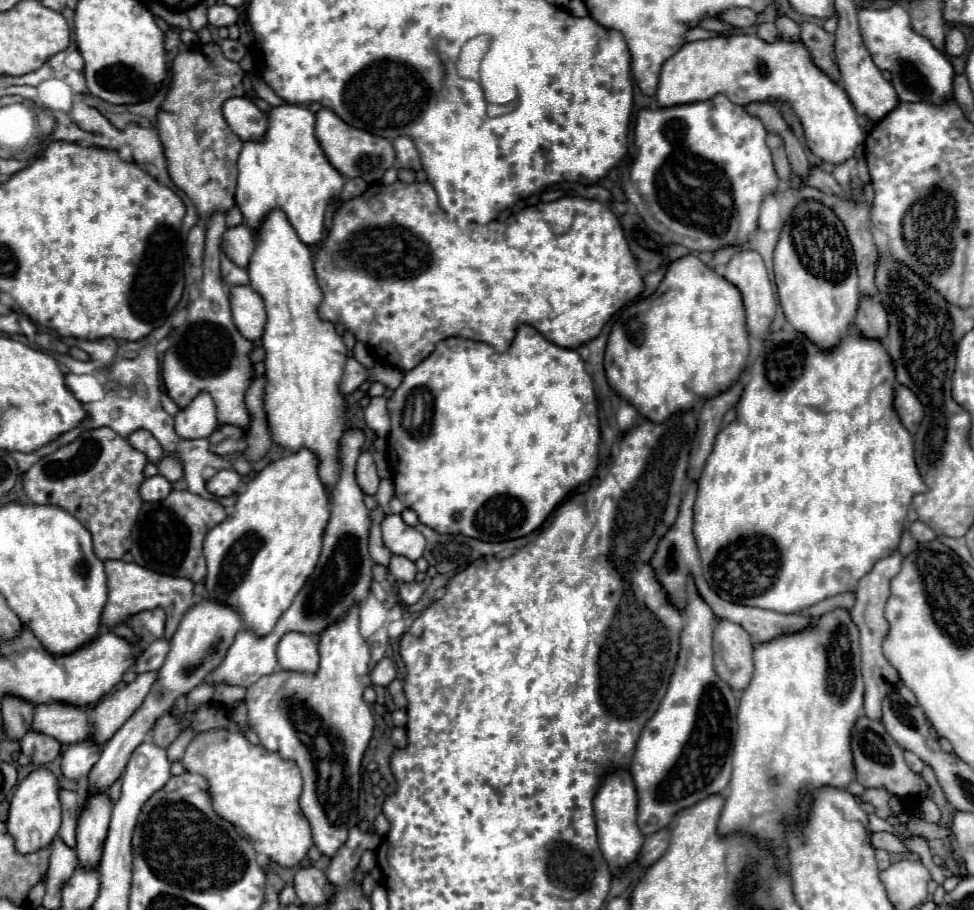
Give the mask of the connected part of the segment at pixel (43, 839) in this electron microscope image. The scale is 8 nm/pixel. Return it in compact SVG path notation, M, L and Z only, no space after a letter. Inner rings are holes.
M49 769L31 771L19 785L11 799L7 829L15 839L15 849L19 853L33 853L49 845L61 825L61 801L59 801L59 781L57 775Z

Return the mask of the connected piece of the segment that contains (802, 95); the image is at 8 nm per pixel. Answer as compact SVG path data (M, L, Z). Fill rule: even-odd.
M719 35L705 41L685 43L663 63L657 85L659 107L697 103L715 93L723 93L739 105L765 101L767 97L777 103L789 101L801 119L809 149L815 157L831 165L845 163L853 157L855 147L865 141L865 133L859 127L855 107L847 93L815 67L803 43L785 43L781 39L765 43L755 35Z

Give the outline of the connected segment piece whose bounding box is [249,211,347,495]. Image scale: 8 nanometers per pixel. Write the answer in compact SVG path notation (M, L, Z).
M271 211L263 221L259 233L255 235L257 247L249 261L249 279L251 287L263 297L267 309L267 325L263 333L263 349L265 349L265 389L263 389L263 407L267 413L267 425L271 431L271 439L289 451L309 449L315 453L319 461L319 479L325 485L325 491L331 495L341 463L339 463L339 443L347 429L347 411L345 397L339 391L343 367L347 361L347 347L343 337L335 331L335 325L323 321L317 315L317 307L323 299L321 289L315 279L311 251L305 243L299 241L295 229L287 221L281 211Z

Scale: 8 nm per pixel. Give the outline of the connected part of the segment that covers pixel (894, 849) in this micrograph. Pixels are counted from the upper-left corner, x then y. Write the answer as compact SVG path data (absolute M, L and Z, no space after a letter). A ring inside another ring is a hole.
M871 833L871 845L875 849L885 849L889 853L901 853L905 851L905 845L891 833Z

